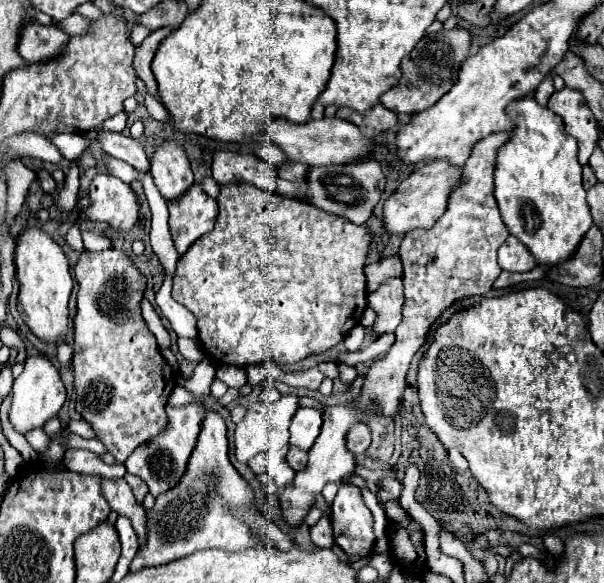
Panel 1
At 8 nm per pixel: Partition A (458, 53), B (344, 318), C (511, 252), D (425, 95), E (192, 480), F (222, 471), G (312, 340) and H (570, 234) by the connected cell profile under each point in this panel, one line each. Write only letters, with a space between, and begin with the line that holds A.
A D
B G
C
E F
H

